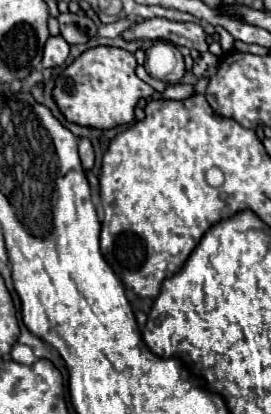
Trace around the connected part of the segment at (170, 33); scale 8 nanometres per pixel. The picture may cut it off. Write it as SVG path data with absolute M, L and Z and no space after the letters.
M163 17L147 19L133 25L123 33L123 39L141 39L141 41L167 41L173 45L207 51L207 35L199 23L179 23Z

